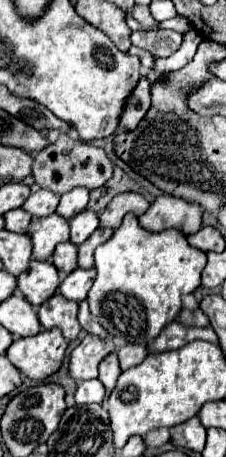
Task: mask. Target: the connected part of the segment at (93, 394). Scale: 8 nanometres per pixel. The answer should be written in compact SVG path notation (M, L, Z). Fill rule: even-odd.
M98 378L94 380L84 380L78 384L78 390L76 390L76 404L92 404L92 402L98 402L102 404L106 396L106 388L102 386L102 382Z

